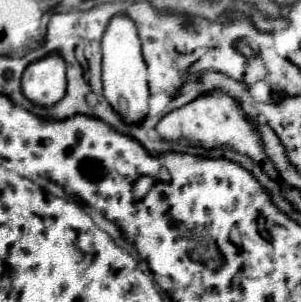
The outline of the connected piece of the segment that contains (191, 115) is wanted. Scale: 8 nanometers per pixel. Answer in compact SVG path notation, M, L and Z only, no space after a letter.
M211 90L211 92L205 92L201 96L197 96L193 102L177 108L177 110L171 110L169 114L165 114L159 124L157 124L157 134L165 140L187 140L189 144L191 142L199 142L201 146L205 148L213 148L213 146L231 146L233 150L241 152L241 154L247 154L251 156L255 162L259 162L263 166L263 170L275 180L279 178L279 172L273 164L273 160L265 154L263 150L263 144L261 144L261 134L257 130L257 124L253 124L247 114L243 112L241 104L229 96L227 92L223 90Z

